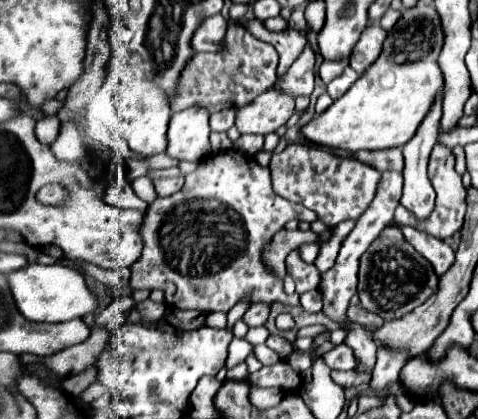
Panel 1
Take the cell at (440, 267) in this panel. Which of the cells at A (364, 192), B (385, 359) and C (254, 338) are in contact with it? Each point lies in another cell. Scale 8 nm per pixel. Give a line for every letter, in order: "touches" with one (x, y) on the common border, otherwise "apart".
A: apart
B: apart
C: apart

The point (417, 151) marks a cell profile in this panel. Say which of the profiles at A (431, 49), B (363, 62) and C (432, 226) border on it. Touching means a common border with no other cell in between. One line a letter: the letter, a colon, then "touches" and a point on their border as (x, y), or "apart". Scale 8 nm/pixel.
A: touches (419, 124)
B: apart
C: touches (433, 189)

